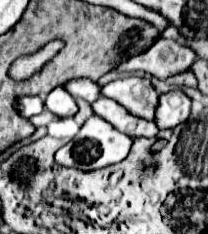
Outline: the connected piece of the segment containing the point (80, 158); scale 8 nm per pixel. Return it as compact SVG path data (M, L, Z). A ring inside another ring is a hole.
M92 115L80 127L76 137L56 153L56 161L64 167L92 171L122 161L130 145L132 139L128 135L114 131L110 123Z

